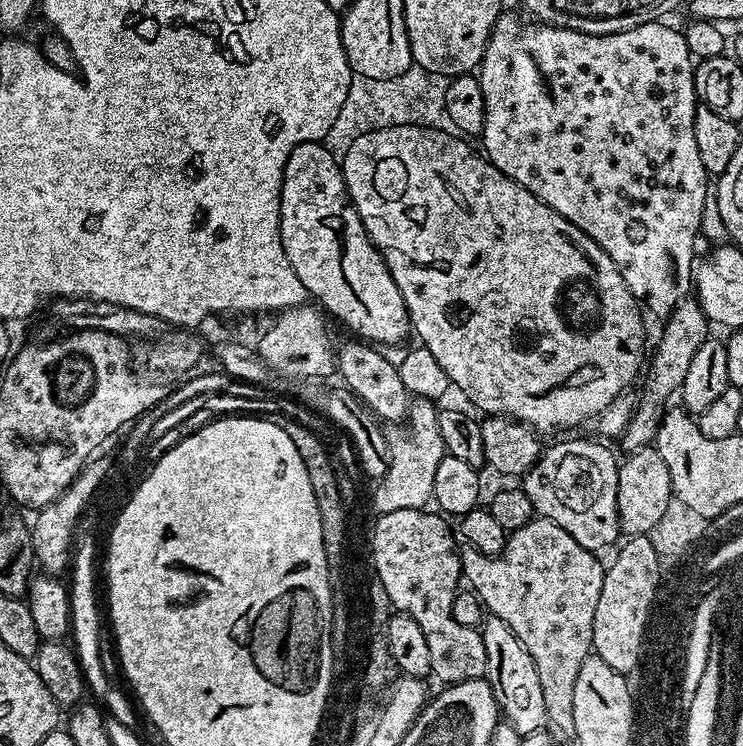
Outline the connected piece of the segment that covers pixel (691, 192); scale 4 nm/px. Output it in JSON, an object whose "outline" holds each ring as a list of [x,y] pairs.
{"outline":[[[505,11],[501,14],[497,18],[494,30],[490,34],[484,56],[480,59],[478,75],[480,77],[480,85],[482,86],[482,98],[486,98],[486,118],[484,119],[484,131],[482,133],[482,141],[484,140],[484,148],[482,147],[483,155],[487,156],[489,162],[498,170],[502,170],[504,176],[511,176],[512,179],[517,180],[526,190],[530,190],[530,194],[534,194],[542,202],[546,202],[546,206],[550,206],[550,210],[562,214],[562,218],[566,218],[571,224],[578,226],[578,230],[582,230],[582,234],[594,238],[594,242],[598,242],[598,246],[602,246],[602,250],[606,250],[606,254],[610,254],[610,262],[614,262],[614,266],[622,274],[622,278],[626,282],[630,294],[634,294],[636,303],[640,305],[641,309],[645,313],[653,312],[654,315],[660,316],[659,318],[666,318],[680,305],[681,300],[689,295],[690,289],[693,287],[694,259],[692,260],[692,255],[696,252],[696,235],[699,234],[700,223],[704,220],[704,207],[707,204],[709,207],[710,204],[710,177],[708,171],[702,166],[702,158],[698,155],[698,141],[694,138],[694,118],[696,117],[696,109],[698,107],[694,57],[686,46],[684,33],[679,27],[671,28],[670,25],[664,24],[668,22],[639,24],[630,30],[611,32],[605,36],[586,34],[585,32],[570,30],[569,28],[555,28],[552,24],[541,24],[539,22],[527,23],[523,24],[512,12]]]}

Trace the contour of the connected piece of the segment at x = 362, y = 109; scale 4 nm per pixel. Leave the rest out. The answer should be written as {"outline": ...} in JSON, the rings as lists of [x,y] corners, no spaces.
{"outline":[[[415,66],[406,70],[398,78],[366,78],[353,75],[350,90],[346,94],[346,102],[342,102],[342,110],[338,118],[334,118],[334,126],[324,135],[323,146],[330,154],[339,157],[342,149],[351,144],[356,137],[372,132],[376,128],[390,126],[422,126],[437,128],[451,136],[457,135],[454,122],[446,110],[446,86],[449,77],[434,74],[425,68]]]}

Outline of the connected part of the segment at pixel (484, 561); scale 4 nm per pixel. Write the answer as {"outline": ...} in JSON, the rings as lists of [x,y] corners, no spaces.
{"outline":[[[533,518],[526,526],[511,533],[499,556],[487,556],[477,548],[467,546],[461,547],[459,553],[460,571],[466,584],[468,580],[467,587],[480,597],[485,609],[502,618],[502,622],[514,630],[518,642],[530,650],[530,658],[534,658],[534,666],[538,666],[538,679],[542,682],[551,727],[571,730],[574,726],[574,682],[578,682],[578,670],[582,670],[582,662],[592,652],[594,609],[598,606],[598,594],[602,594],[606,571],[605,565],[600,565],[601,557],[578,546],[562,526],[543,518]]]}

